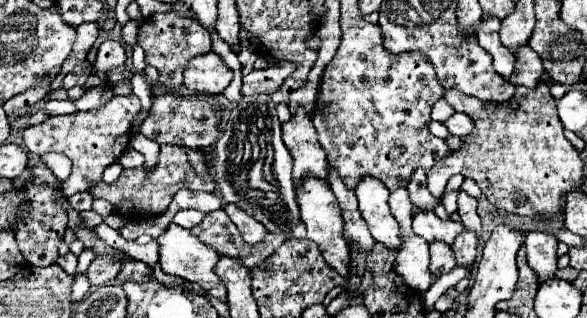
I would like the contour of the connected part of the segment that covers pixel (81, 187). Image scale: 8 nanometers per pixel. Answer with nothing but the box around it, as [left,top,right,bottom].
[23,95,141,197]

